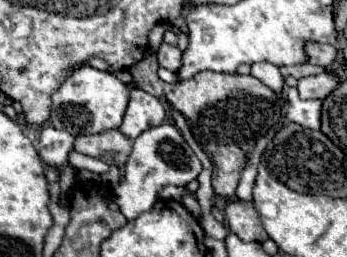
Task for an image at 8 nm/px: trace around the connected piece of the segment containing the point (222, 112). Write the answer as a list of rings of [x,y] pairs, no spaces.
[[[146,52],[143,59],[127,71],[131,73],[135,87],[159,99],[165,99],[175,111],[179,111],[185,117],[195,141],[211,155],[211,185],[215,195],[223,201],[233,201],[239,177],[245,169],[247,157],[255,147],[255,141],[263,137],[279,121],[279,115],[283,111],[279,99],[253,75],[201,71],[195,77],[191,77],[191,81],[165,83],[159,79],[158,67],[156,54]]]

